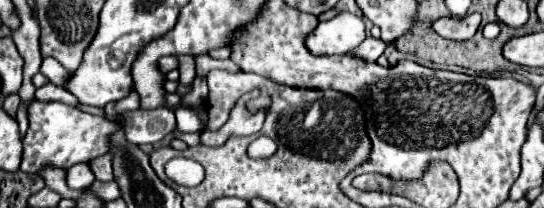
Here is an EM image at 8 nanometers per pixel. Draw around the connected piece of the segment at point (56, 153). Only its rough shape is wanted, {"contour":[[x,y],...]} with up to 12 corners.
{"contour":[[33,102],[23,172],[103,156],[117,126],[63,102]]}

